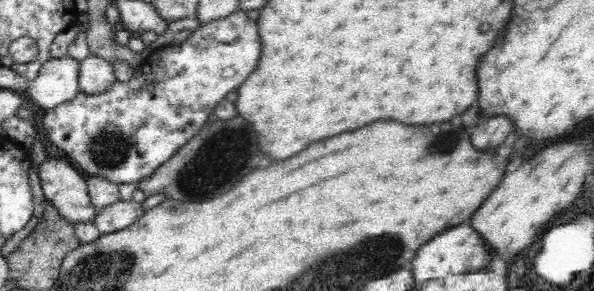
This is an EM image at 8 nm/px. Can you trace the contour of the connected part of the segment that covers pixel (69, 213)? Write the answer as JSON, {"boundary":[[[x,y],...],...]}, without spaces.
{"boundary":[[[47,159],[39,178],[49,206],[70,223],[94,222],[98,210],[91,202],[86,180],[70,163]]]}

